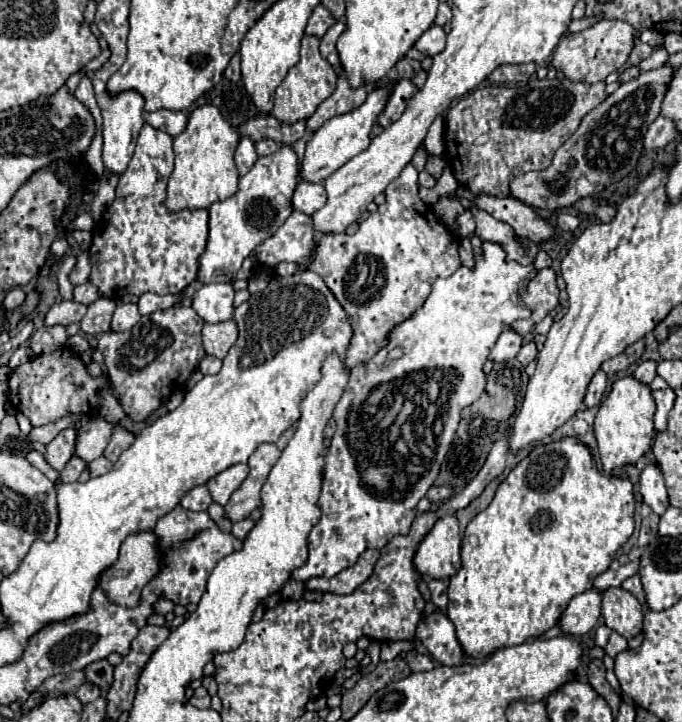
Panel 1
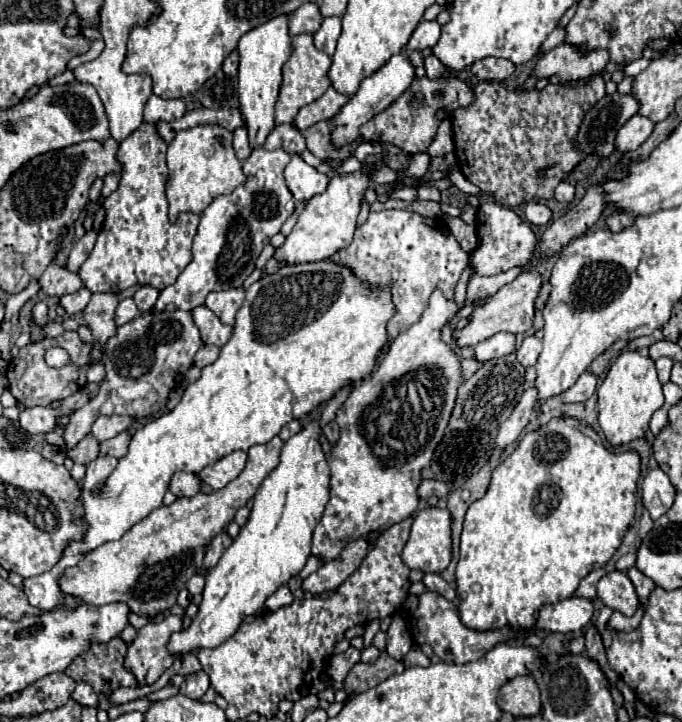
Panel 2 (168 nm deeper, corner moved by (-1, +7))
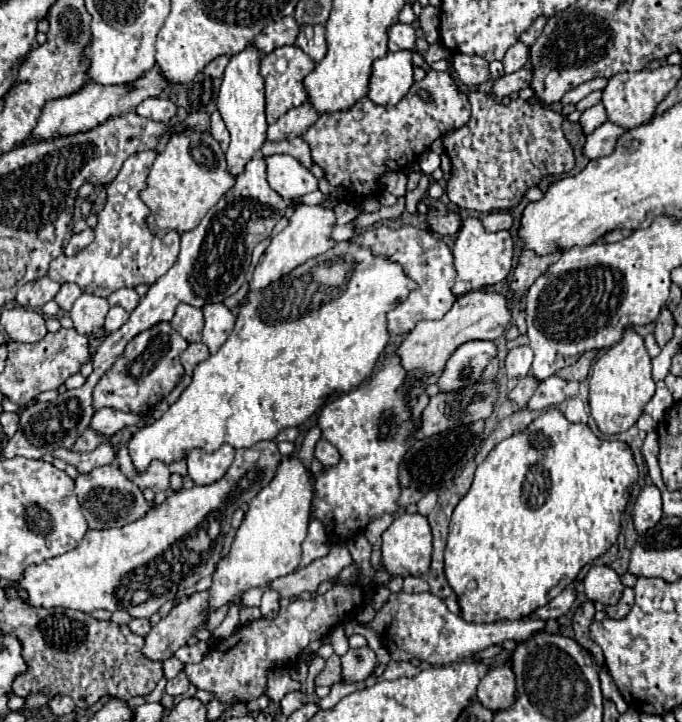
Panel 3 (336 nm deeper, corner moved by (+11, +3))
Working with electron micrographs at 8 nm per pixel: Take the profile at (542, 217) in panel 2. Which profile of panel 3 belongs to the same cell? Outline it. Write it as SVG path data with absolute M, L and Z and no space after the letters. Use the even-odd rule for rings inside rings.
M488 213L482 217L482 225L488 233L510 229L512 227L512 215L510 213Z

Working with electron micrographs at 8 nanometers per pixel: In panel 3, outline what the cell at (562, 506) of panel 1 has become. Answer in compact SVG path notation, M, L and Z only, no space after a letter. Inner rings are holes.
M556 407L546 409L540 417L536 417L522 433L512 435L504 441L500 441L488 457L476 467L472 487L468 493L460 499L460 503L454 509L454 515L450 519L450 533L448 533L448 545L444 551L444 571L448 577L450 587L458 595L458 603L462 607L462 617L472 623L492 623L494 619L508 619L516 621L526 615L530 615L534 609L546 605L554 595L564 591L580 573L580 569L586 563L592 563L596 557L600 557L610 545L616 543L616 537L620 533L620 517L630 501L634 481L638 477L638 469L632 457L632 451L622 441L606 441L592 433L592 429L586 423L570 423L564 413Z

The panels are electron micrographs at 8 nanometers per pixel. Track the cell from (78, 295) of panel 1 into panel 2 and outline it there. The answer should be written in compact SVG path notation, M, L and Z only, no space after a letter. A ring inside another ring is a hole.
M52 261L46 271L42 273L42 277L38 279L40 287L46 295L54 295L54 297L62 297L66 293L74 293L80 287L84 287L82 279L76 273L70 273L68 269L62 269L56 265L56 261Z

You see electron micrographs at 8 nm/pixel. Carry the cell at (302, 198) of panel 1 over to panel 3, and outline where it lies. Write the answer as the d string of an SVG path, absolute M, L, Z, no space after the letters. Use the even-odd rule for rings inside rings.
M268 155L266 173L270 187L286 201L318 189L318 179L292 155Z

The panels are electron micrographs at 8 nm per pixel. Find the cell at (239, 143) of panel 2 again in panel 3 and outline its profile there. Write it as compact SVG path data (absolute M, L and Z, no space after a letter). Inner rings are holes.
M214 111L210 115L210 133L220 143L222 151L226 151L228 143L230 143L230 135L228 135L228 129L226 129L226 125L224 125L224 121L222 121L222 117L220 117L218 111Z

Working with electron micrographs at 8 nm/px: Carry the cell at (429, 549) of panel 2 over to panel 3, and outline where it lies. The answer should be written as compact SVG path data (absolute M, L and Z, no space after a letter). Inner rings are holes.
M398 515L392 525L382 533L382 565L392 575L424 575L430 567L430 555L432 555L432 533L428 519L424 515Z

